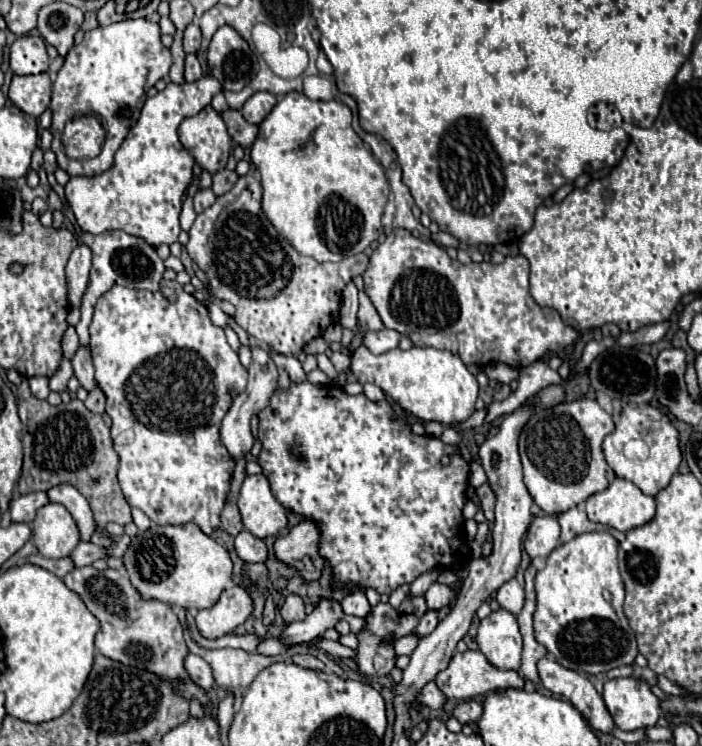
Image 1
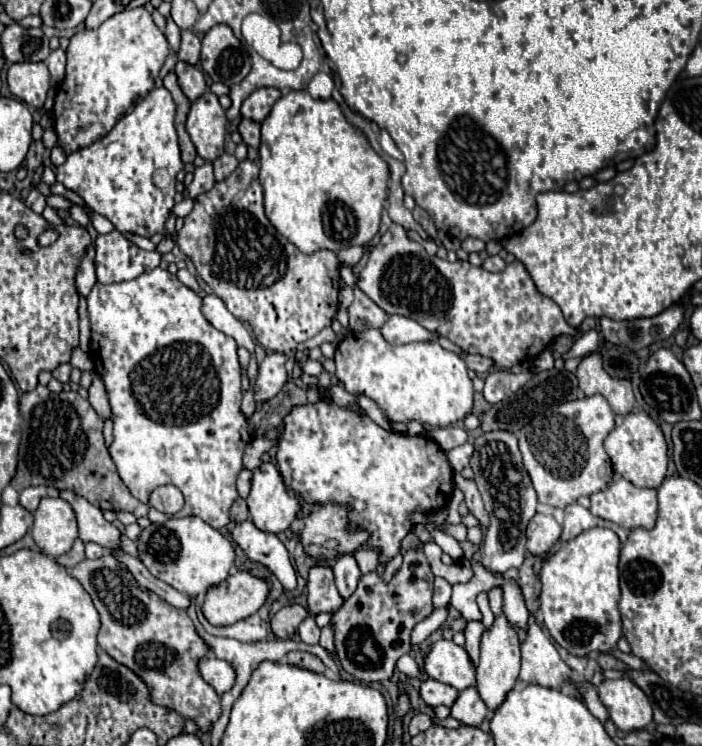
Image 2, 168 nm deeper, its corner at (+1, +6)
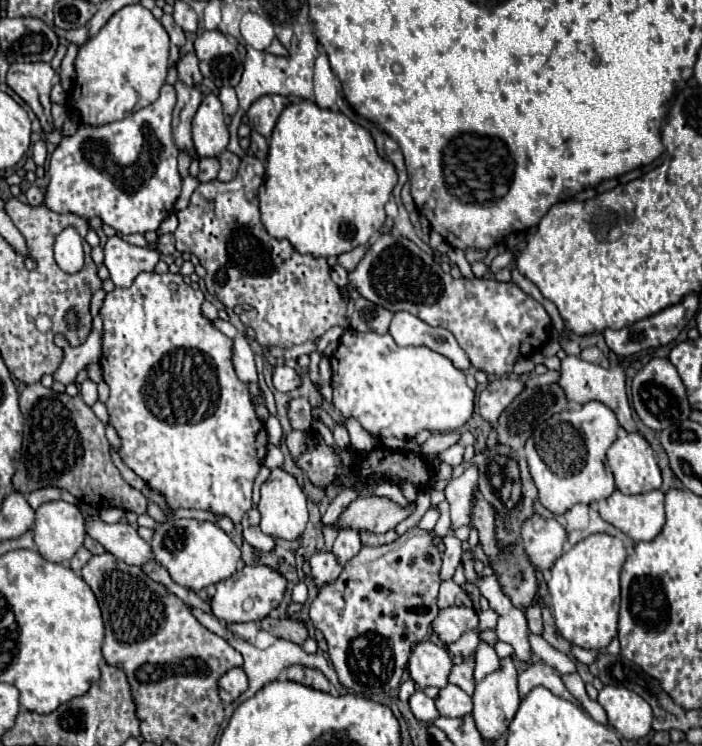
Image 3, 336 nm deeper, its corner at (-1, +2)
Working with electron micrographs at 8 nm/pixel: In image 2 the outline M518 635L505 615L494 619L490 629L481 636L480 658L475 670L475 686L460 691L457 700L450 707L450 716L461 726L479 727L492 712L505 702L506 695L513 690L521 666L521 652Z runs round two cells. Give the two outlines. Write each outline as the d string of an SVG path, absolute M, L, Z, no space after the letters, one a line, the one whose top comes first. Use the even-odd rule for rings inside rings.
M505 615L494 619L490 629L481 636L480 658L475 670L475 686L488 712L497 711L505 702L506 695L513 690L521 666L521 652L518 635Z
M474 686L460 691L457 700L450 707L450 716L459 721L461 726L479 727L489 715L487 707Z

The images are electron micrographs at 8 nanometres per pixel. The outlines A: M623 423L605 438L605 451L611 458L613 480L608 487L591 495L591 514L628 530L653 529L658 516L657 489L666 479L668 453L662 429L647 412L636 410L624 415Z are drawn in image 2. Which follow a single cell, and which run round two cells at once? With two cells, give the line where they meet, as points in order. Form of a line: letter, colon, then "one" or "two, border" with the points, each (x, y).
A: two, border (614, 474), (618, 473), (636, 486), (650, 487), (656, 490)

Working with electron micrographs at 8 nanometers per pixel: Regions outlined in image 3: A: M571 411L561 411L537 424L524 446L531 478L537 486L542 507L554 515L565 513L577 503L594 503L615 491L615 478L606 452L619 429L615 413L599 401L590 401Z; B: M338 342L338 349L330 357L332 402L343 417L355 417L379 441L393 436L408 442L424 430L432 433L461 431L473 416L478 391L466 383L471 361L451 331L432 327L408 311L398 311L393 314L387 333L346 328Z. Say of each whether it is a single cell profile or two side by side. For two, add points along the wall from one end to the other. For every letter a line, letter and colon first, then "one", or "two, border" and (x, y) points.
A: one
B: two, border (388, 332), (398, 344), (427, 346), (446, 356), (465, 372)

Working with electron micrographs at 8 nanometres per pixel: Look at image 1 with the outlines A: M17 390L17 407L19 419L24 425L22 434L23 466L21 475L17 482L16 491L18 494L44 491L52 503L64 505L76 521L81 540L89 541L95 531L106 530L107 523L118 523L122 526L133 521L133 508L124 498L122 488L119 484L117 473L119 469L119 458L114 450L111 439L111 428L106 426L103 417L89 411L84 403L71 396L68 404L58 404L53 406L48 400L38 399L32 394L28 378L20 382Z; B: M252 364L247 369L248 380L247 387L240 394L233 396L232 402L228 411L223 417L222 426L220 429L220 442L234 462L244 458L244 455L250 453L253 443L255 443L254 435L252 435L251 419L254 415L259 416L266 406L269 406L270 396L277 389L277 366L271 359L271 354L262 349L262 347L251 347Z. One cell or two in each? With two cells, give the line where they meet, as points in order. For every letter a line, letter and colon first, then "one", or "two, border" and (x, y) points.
A: two, border (45, 491), (55, 484), (71, 484), (89, 504), (95, 530)
B: one

